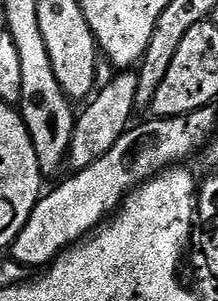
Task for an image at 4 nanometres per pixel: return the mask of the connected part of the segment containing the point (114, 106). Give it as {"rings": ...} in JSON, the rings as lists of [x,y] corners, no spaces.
{"rings":[[[131,69],[116,75],[119,75],[116,79],[109,80],[107,84],[104,82],[101,89],[96,90],[93,98],[84,106],[88,106],[84,111],[78,112],[71,144],[67,150],[67,163],[72,172],[93,165],[93,161],[101,161],[101,157],[105,157],[105,153],[109,153],[109,149],[113,149],[113,145],[117,145],[128,127],[132,126],[131,114],[137,111],[139,76]]]}

